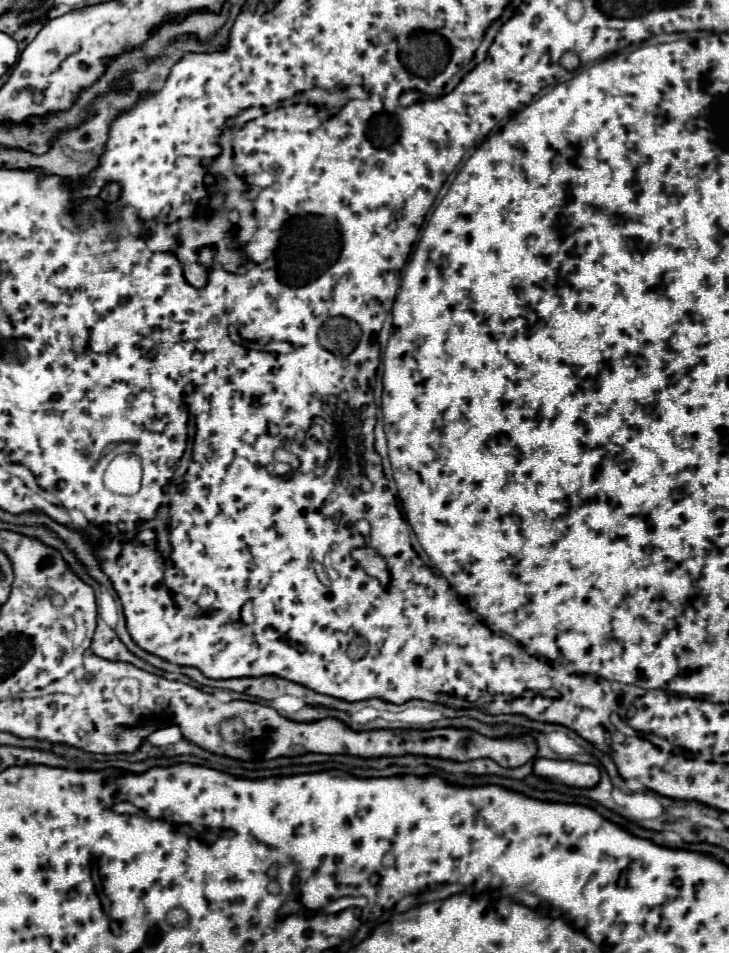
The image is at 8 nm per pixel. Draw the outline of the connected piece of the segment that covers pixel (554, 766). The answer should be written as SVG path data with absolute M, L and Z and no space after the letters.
M538 758L534 762L534 774L562 782L576 788L592 788L600 780L600 770L594 764L581 764L571 760L546 760Z

